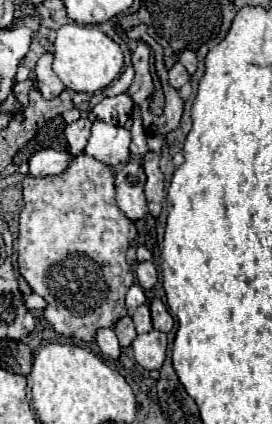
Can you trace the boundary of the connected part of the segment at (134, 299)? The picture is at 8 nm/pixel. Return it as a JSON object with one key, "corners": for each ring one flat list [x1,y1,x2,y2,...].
{"corners":[[133,284,125,297,128,315,132,316,135,310,137,310,137,306,141,306,143,302,145,302,145,292,143,292,143,288,141,288,139,284]]}

